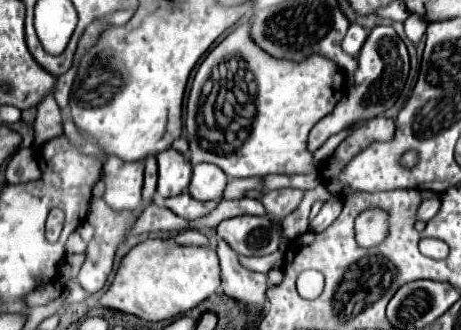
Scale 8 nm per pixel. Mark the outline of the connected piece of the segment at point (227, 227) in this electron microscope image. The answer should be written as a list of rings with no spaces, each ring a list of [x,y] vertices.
[[[242,215],[226,219],[218,225],[218,235],[240,255],[260,257],[278,251],[282,243],[280,229],[270,217]]]

